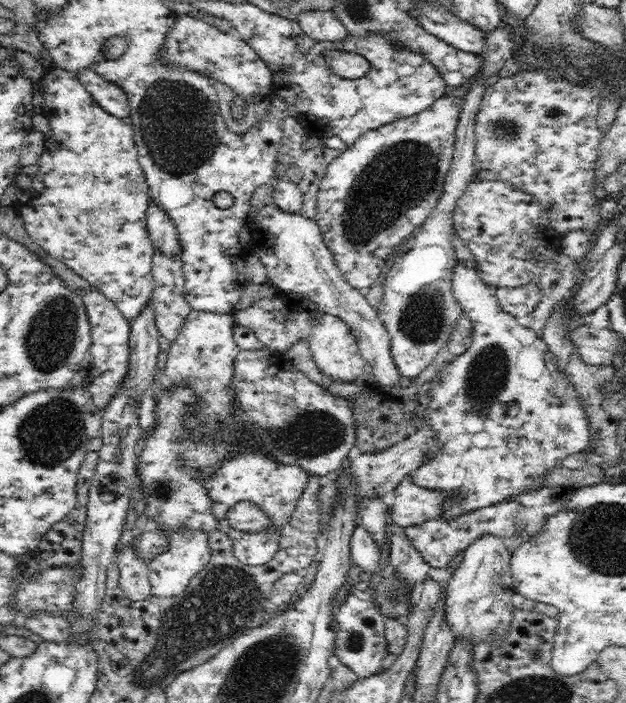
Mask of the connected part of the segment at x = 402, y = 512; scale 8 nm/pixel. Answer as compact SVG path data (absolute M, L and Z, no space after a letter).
M409 475L402 478L389 500L393 522L406 528L442 518L442 504L446 500L446 493L424 489L411 480Z

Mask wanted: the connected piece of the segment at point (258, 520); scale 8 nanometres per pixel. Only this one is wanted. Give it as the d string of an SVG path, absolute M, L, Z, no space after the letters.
M246 500L240 501L228 510L228 522L238 532L260 533L271 528L270 519L266 513L254 503Z

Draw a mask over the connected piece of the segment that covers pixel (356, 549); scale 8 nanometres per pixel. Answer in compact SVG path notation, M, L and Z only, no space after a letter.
M356 520L356 528L350 542L351 559L364 573L372 575L381 565L380 546L374 542L372 535Z

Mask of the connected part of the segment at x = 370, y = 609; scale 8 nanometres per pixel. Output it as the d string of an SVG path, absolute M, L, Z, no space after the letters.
M348 596L340 602L340 608L336 611L335 621L338 623L338 636L336 636L335 654L342 664L355 672L359 678L380 673L380 665L388 653L388 641L386 641L385 622L386 616L380 613L376 604L367 600L360 600L356 596Z

